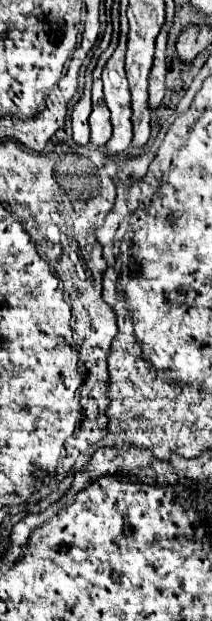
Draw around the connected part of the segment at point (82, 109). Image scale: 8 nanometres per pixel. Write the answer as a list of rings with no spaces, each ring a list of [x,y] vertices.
[[[75,105],[71,113],[73,139],[79,145],[89,143],[89,113],[91,113],[91,105]]]

